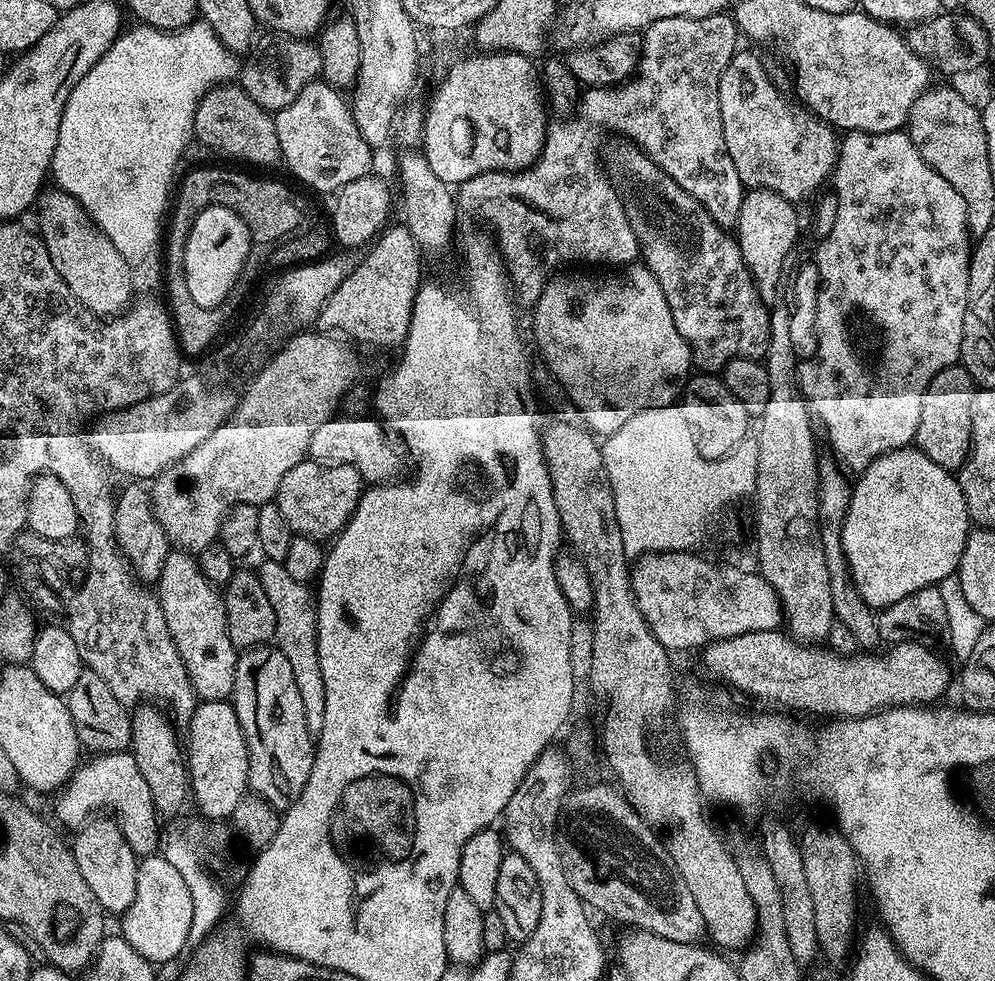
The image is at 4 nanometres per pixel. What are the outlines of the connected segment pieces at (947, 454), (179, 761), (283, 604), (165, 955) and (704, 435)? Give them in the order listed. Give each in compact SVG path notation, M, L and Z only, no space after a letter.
M959 363L942 370L928 383L926 394L922 398L922 419L918 421L915 447L938 462L947 472L955 473L968 460L972 451L972 423L970 406L974 402L974 381L972 375Z
M137 707L131 713L131 718L130 751L134 762L138 762L138 770L142 770L142 778L146 778L146 786L150 786L150 798L154 798L157 817L165 821L177 819L185 811L184 803L189 803L190 800L188 766L181 737L180 740L176 737L176 732L172 729L173 721L159 707Z
M265 559L264 565L258 568L262 582L262 590L266 590L266 598L270 598L270 606L274 606L274 622L276 634L275 647L286 654L286 662L290 662L290 670L294 670L294 682L298 686L298 694L302 698L302 706L306 710L306 726L313 734L322 730L324 717L324 683L322 670L318 666L318 646L316 645L316 597L313 589L302 582L294 582L290 574L286 574L283 563L279 560Z
M162 854L143 857L135 876L134 901L121 915L120 934L138 954L153 964L174 959L189 943L193 924L193 899L185 879Z
M693 375L684 385L682 393L684 417L686 426L690 426L690 434L694 434L694 446L698 446L698 454L702 454L702 458L717 460L744 443L749 435L750 413L746 406L742 406L742 402L738 402L738 398L734 398L734 394L730 394L730 390L719 375L699 375Z

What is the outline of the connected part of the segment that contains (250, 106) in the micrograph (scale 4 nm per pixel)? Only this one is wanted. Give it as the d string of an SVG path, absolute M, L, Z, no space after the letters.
M239 83L219 85L207 96L203 96L196 107L192 131L197 141L200 139L206 147L213 148L224 156L233 156L248 164L281 163L278 130L273 113L258 106L258 102L254 102Z

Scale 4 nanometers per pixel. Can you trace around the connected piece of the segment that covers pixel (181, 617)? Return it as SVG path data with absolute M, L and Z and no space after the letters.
M187 550L169 551L160 571L158 595L162 614L166 614L166 626L170 626L170 634L174 638L174 644L178 646L178 652L186 666L186 674L190 674L190 683L194 686L197 697L201 701L228 700L234 690L238 650L230 642L230 630L226 626L224 597L218 591L217 585L209 582L206 574L202 574L199 559L193 553Z

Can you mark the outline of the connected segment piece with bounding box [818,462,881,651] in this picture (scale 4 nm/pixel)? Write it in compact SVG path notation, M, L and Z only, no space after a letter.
M826 462L820 464L820 497L818 498L818 510L820 511L820 537L826 555L826 566L830 573L831 594L834 595L834 612L836 620L844 623L852 632L857 647L863 651L875 649L875 645L881 643L880 631L877 628L877 615L869 607L867 602L858 594L856 584L852 580L851 572L842 550L841 530L844 519L850 506L853 485L848 484L845 469L839 463Z

